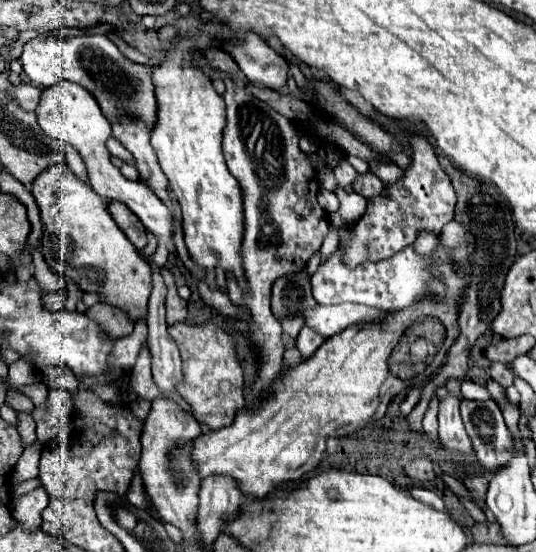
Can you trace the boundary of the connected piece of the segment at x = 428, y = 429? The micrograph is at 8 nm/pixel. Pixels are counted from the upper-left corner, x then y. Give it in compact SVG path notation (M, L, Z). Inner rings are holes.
M434 395L433 401L431 401L431 407L427 409L425 413L425 419L423 419L423 429L425 433L431 437L433 443L439 443L438 438L438 411L439 411L439 401Z

